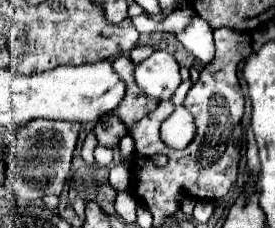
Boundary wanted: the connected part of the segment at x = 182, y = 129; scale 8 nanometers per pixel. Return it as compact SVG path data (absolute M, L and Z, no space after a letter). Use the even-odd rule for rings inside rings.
M191 79L182 81L175 94L171 97L175 110L163 124L161 124L161 140L175 150L185 148L195 138L195 122L191 112L183 106L185 96L192 87Z

